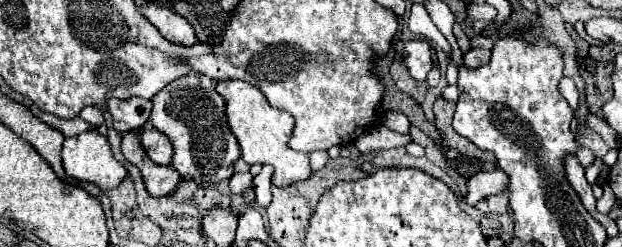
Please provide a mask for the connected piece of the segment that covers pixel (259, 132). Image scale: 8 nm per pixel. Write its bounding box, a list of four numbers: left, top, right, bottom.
[215,80,311,186]

